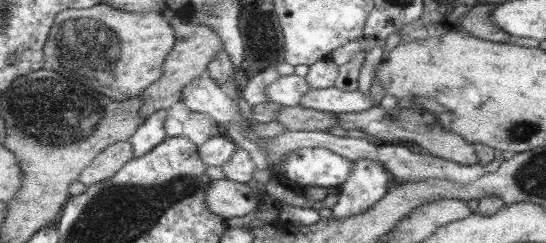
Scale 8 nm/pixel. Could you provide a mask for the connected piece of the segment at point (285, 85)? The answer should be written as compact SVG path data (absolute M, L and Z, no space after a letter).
M284 75L268 88L269 102L283 107L300 106L305 95L312 89L311 83L304 76Z

